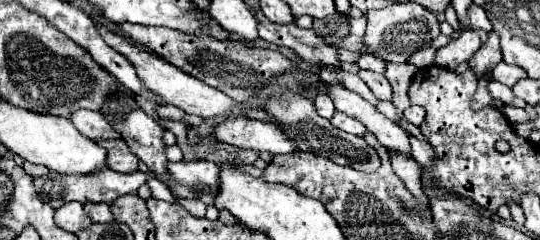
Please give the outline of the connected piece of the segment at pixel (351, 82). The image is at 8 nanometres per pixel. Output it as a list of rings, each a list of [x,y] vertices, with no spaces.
[[[329,67],[329,69],[337,75],[339,83],[341,83],[345,89],[359,93],[363,99],[367,99],[367,101],[369,101],[369,103],[373,103],[373,105],[377,105],[377,103],[379,103],[379,99],[373,95],[373,91],[367,87],[367,83],[365,83],[361,77],[357,77],[355,73],[343,71],[341,67]]]

